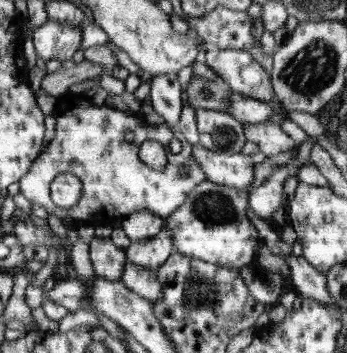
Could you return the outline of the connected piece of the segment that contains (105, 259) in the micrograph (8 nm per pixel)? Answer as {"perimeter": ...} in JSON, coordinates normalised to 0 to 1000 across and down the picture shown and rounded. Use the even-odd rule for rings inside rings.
{"perimeter":[[[271,669],[256,688],[256,731],[282,785],[323,799],[349,796],[363,748],[360,708],[329,694],[320,674],[300,680]]]}

